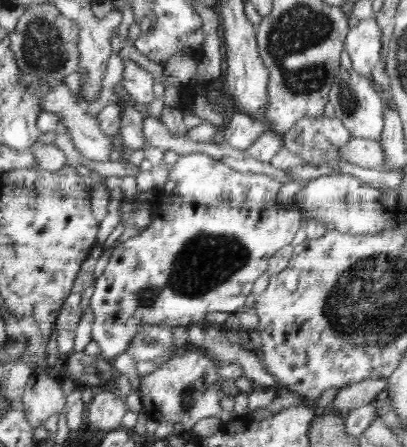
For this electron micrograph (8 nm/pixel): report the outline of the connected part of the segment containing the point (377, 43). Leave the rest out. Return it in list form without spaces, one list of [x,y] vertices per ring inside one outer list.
[[[371,16],[349,27],[344,46],[352,60],[353,70],[364,78],[371,76],[383,47],[382,31],[376,19]]]

